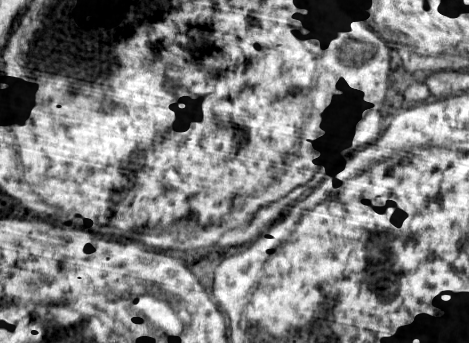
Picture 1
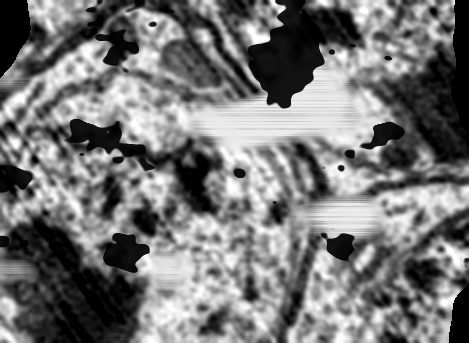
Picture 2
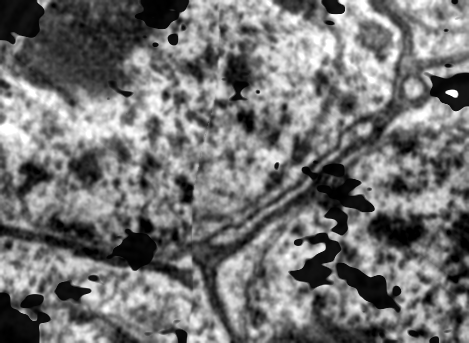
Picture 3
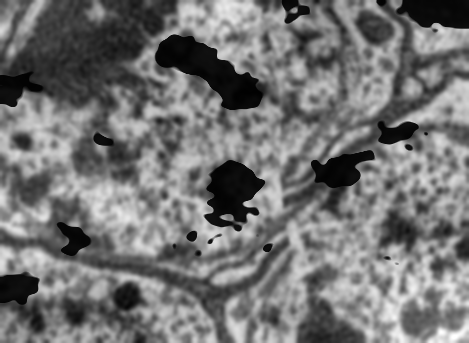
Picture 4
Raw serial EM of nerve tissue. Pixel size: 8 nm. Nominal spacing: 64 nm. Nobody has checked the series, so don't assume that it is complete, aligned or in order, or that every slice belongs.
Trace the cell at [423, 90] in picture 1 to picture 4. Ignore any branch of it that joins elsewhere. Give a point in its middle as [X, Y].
[412, 89]

